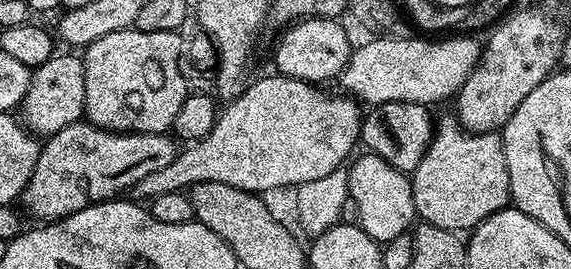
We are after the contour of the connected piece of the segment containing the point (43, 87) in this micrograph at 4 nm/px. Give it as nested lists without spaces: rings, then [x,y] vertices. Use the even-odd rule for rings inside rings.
[[[54,53],[49,60],[32,68],[33,80],[19,106],[19,115],[26,127],[38,137],[57,135],[59,129],[82,122],[85,114],[85,60],[80,54]]]

